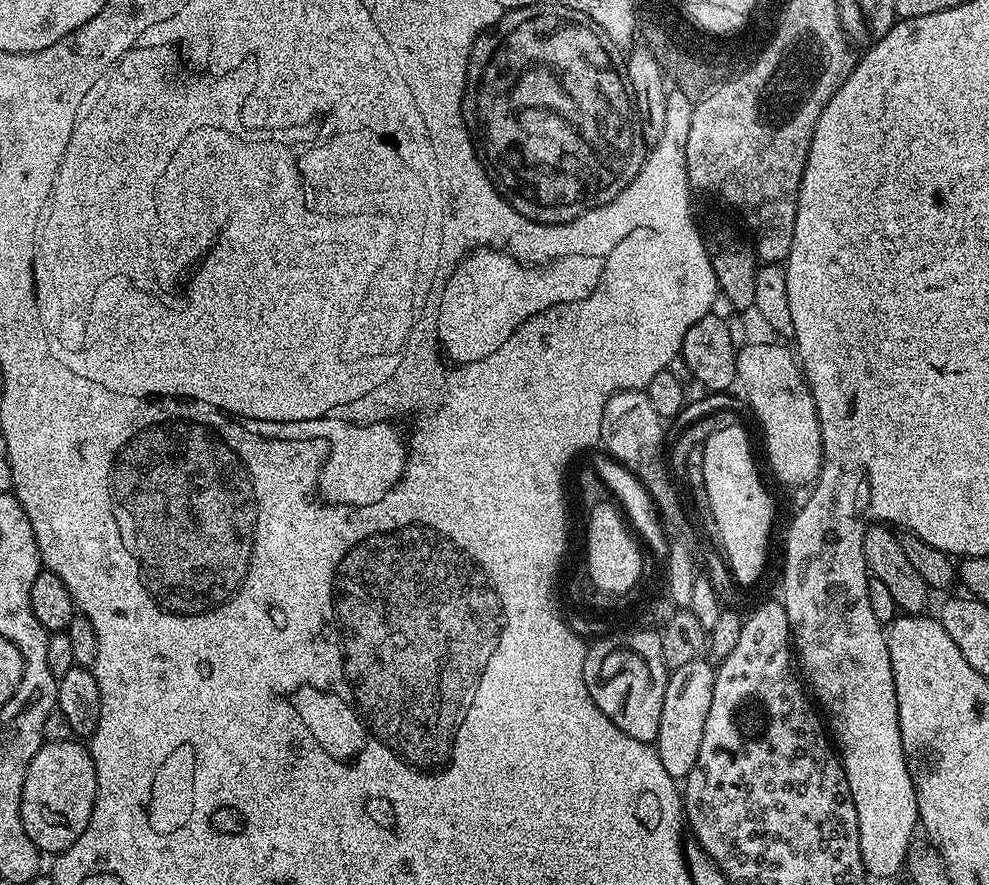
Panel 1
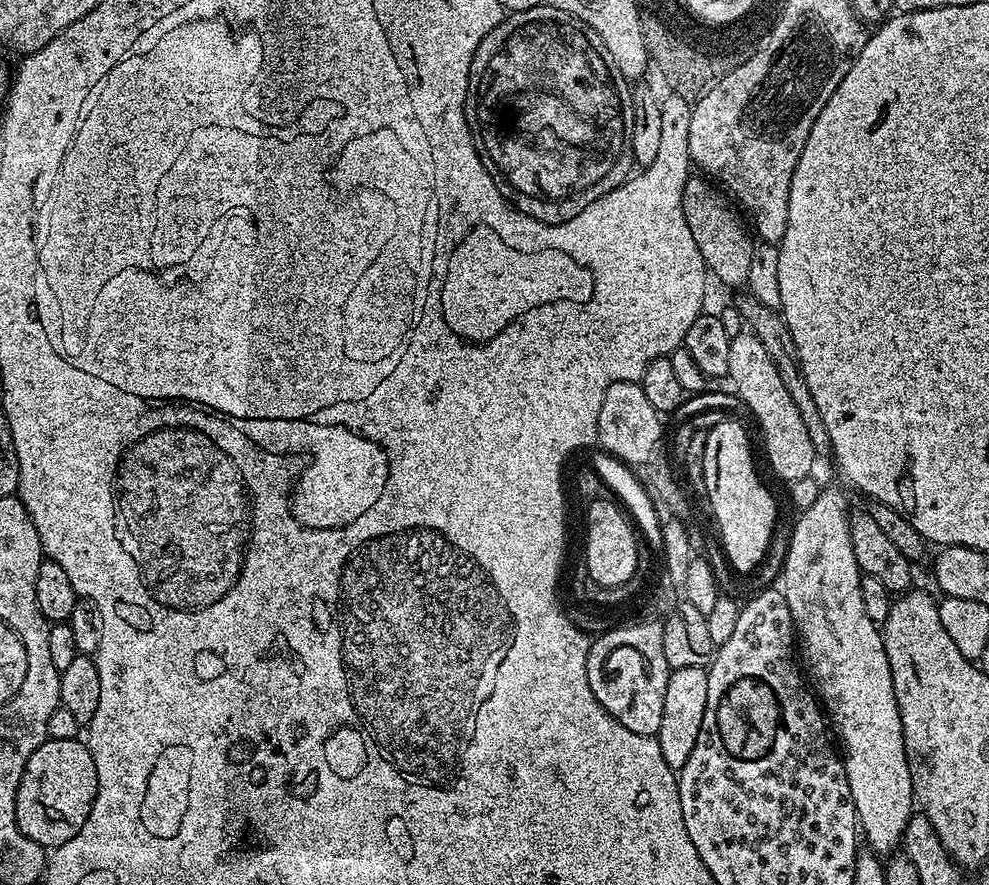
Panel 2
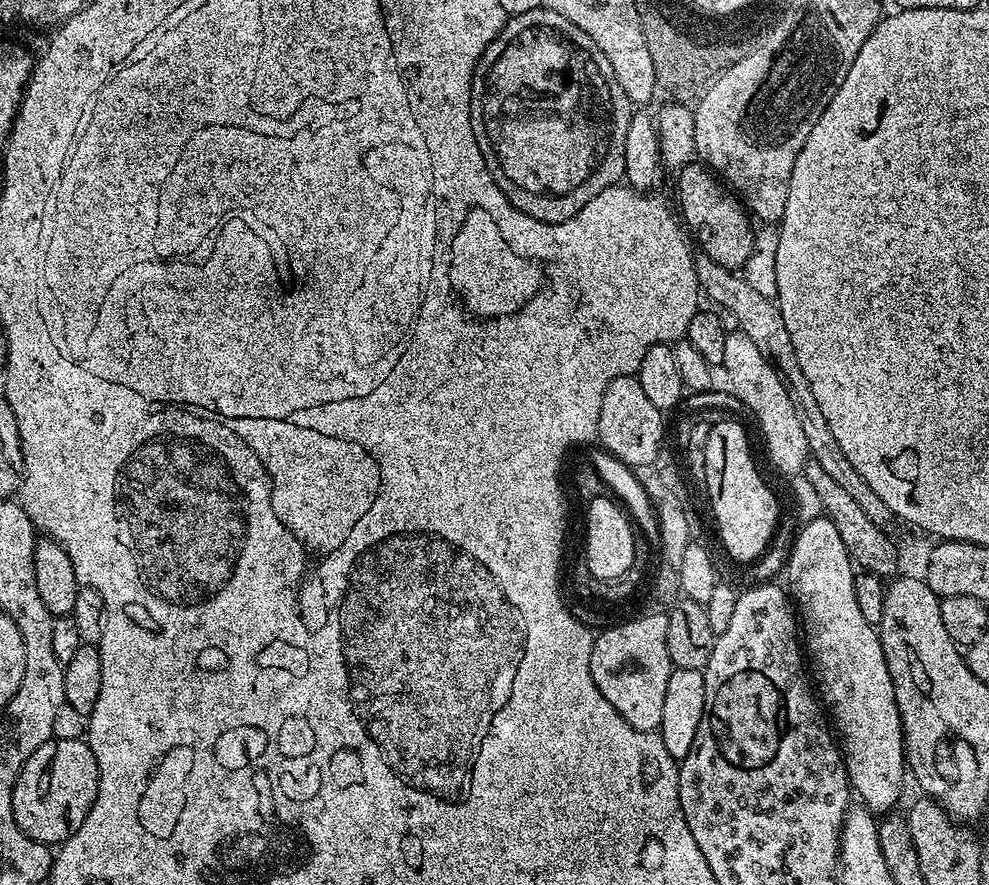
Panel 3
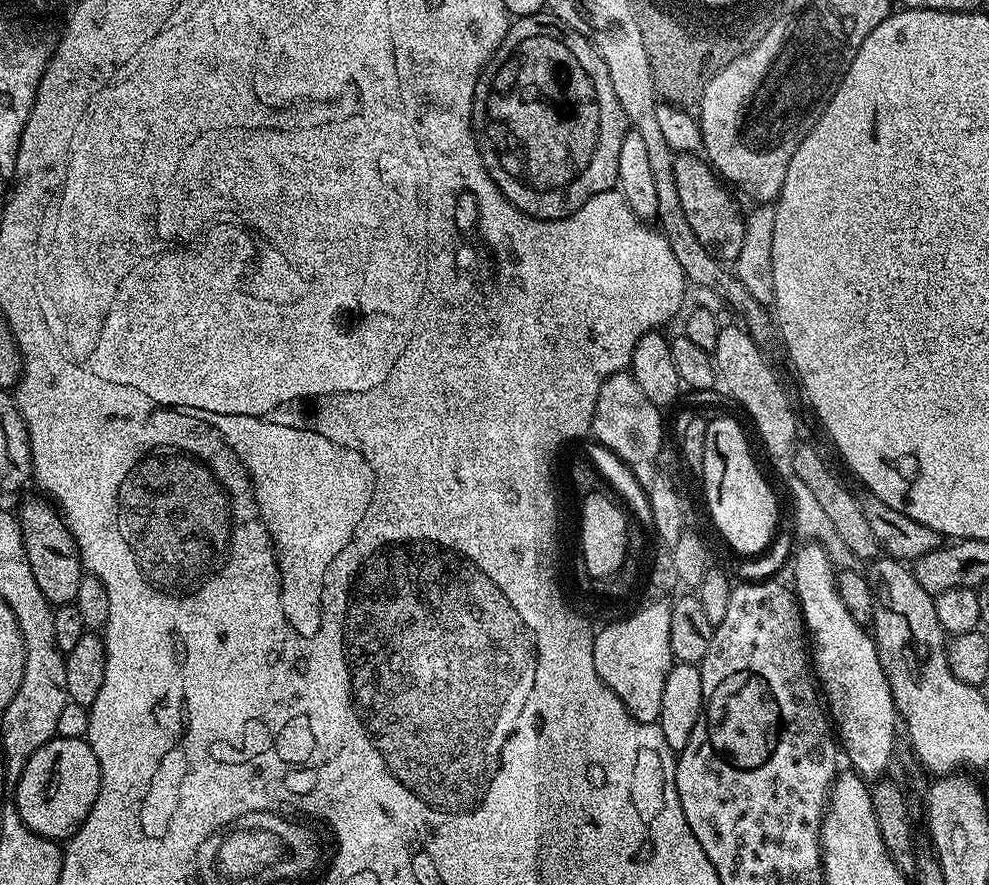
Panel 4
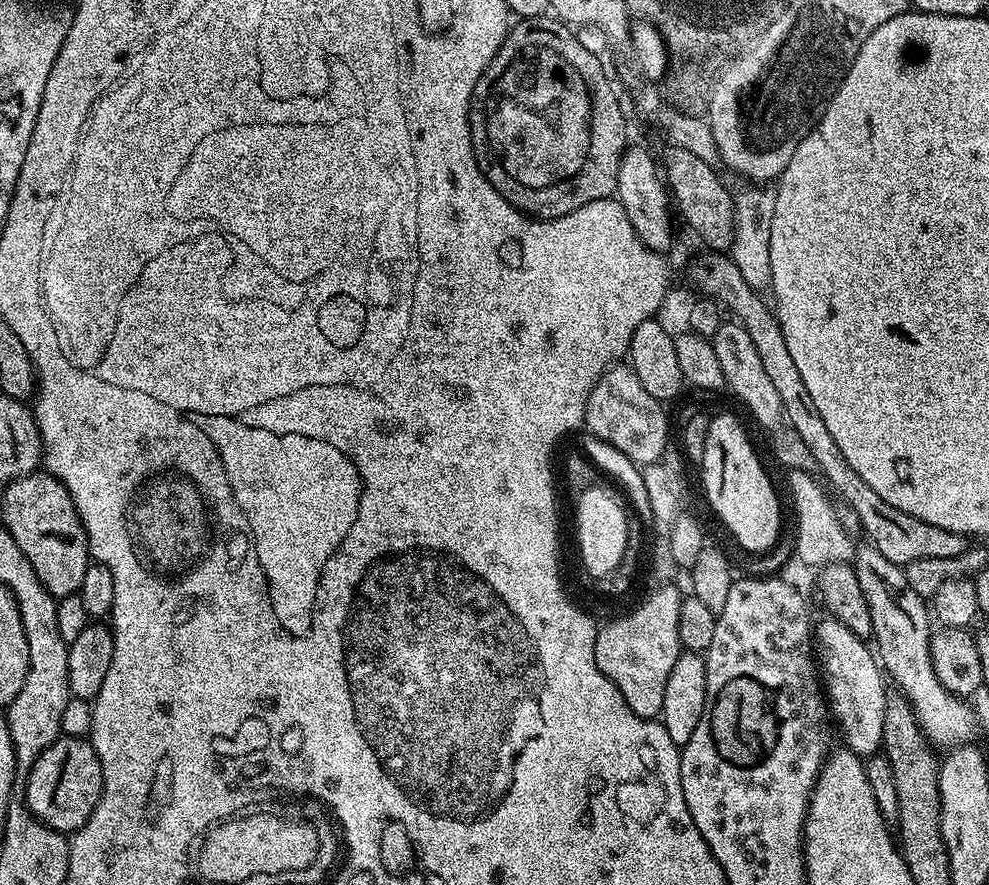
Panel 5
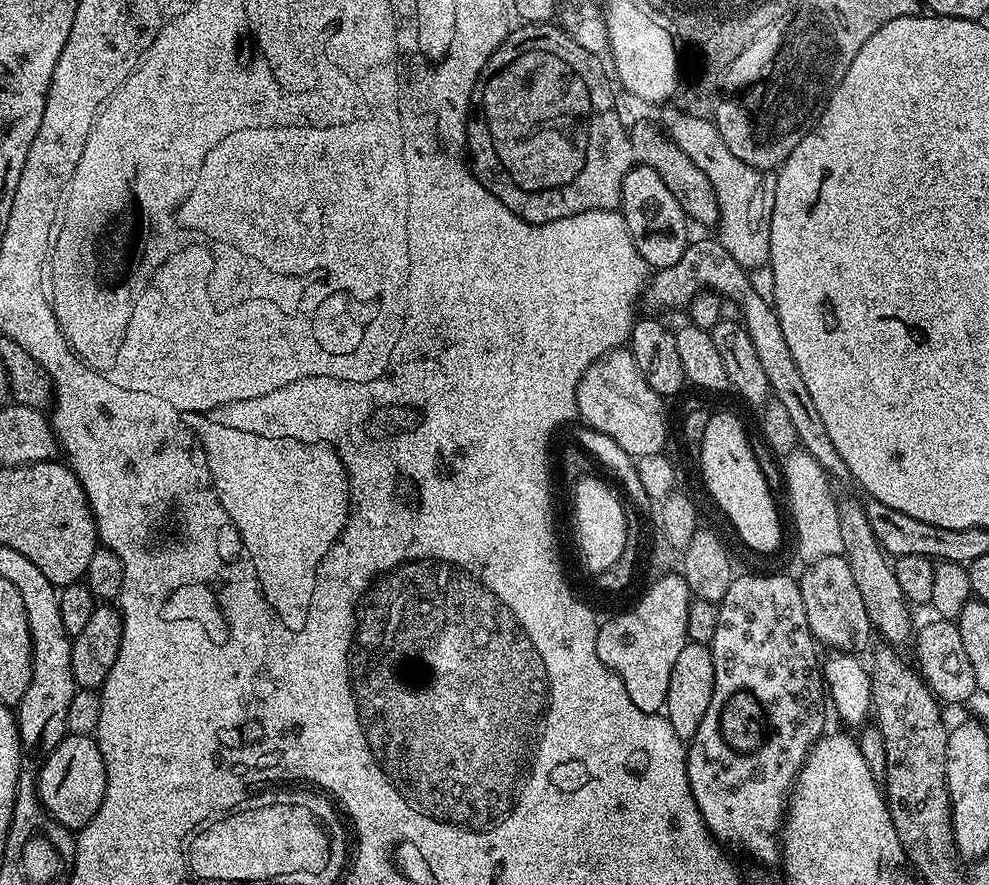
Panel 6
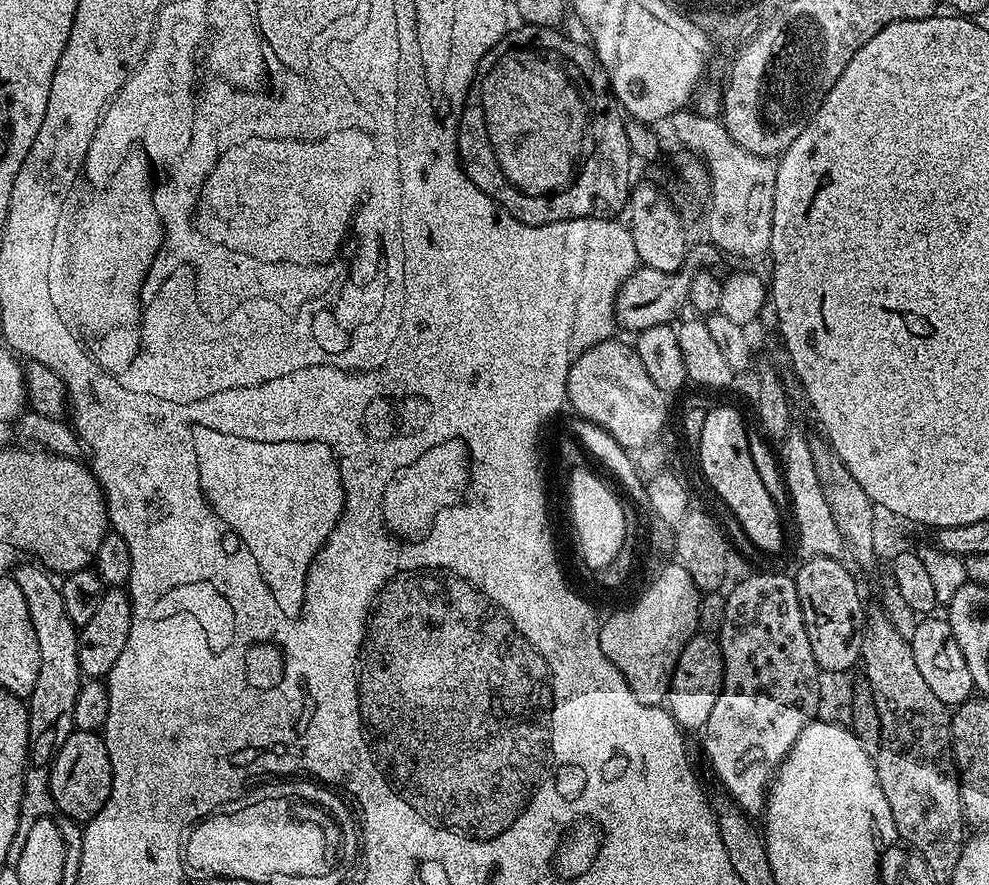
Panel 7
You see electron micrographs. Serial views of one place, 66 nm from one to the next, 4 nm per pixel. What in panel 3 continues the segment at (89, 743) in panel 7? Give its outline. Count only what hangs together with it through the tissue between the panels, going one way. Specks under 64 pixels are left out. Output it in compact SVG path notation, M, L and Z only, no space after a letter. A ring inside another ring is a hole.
M87 739L47 740L22 766L14 786L14 818L30 838L49 846L59 846L86 822L98 794L98 762Z

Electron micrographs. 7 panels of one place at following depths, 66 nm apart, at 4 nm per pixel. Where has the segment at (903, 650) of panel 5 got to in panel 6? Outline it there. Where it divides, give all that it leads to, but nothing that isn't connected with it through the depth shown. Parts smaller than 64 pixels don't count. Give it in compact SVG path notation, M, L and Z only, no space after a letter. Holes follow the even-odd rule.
M839 501L838 521L842 532L843 557L850 566L850 574L854 574L854 583L862 594L862 602L866 602L866 614L870 614L870 622L877 633L885 636L887 643L901 646L913 639L912 616L910 605L898 586L898 578L894 578L892 560L881 548L874 530L870 530L870 518L866 518L866 510L861 501Z

